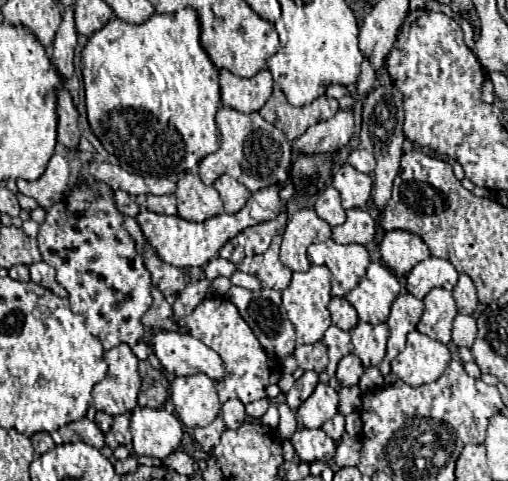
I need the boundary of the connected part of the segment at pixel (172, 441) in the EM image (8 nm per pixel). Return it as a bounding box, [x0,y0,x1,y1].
[130,405,182,459]

